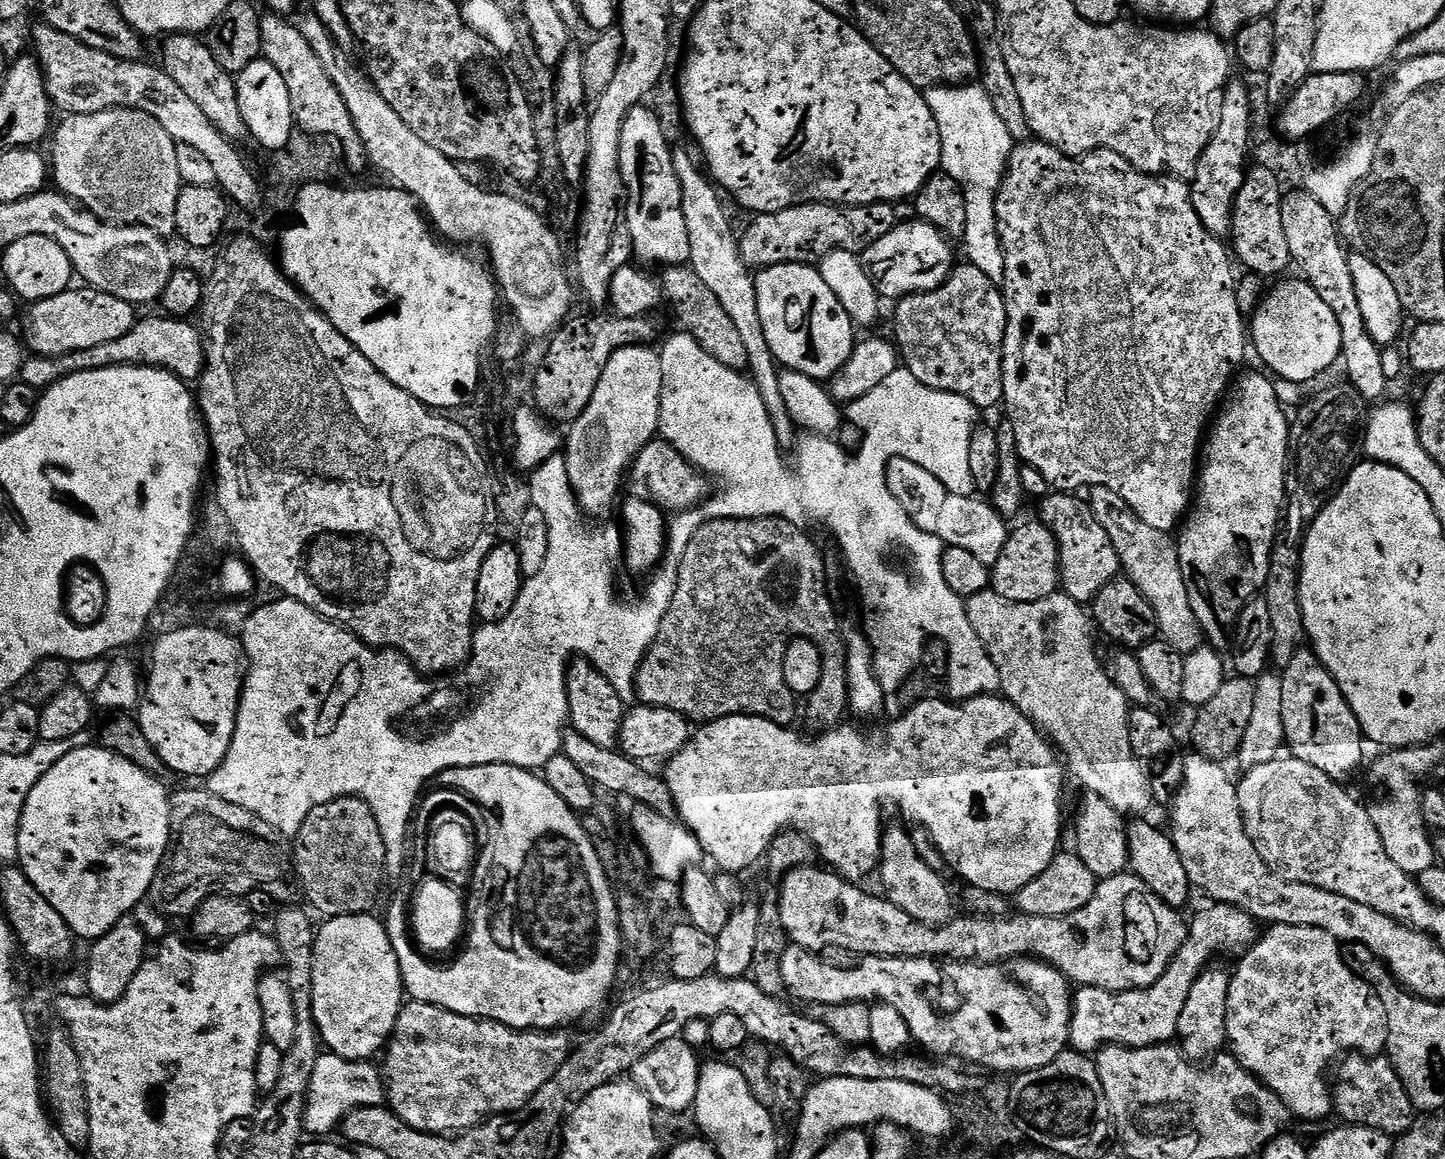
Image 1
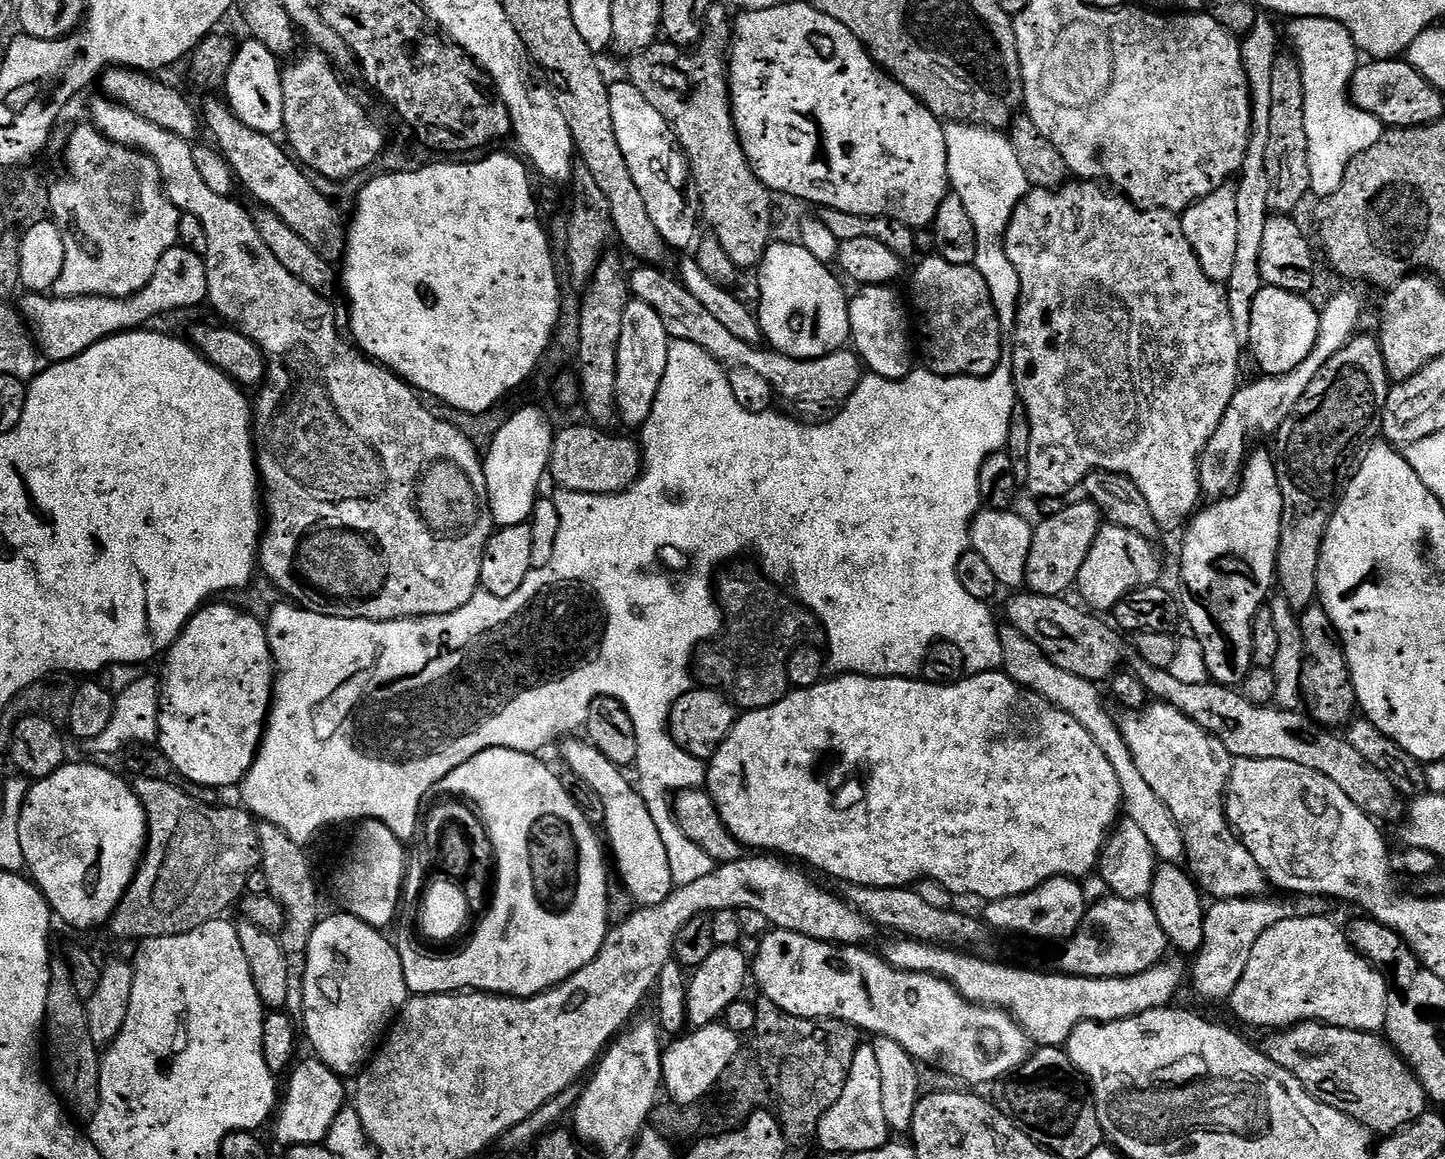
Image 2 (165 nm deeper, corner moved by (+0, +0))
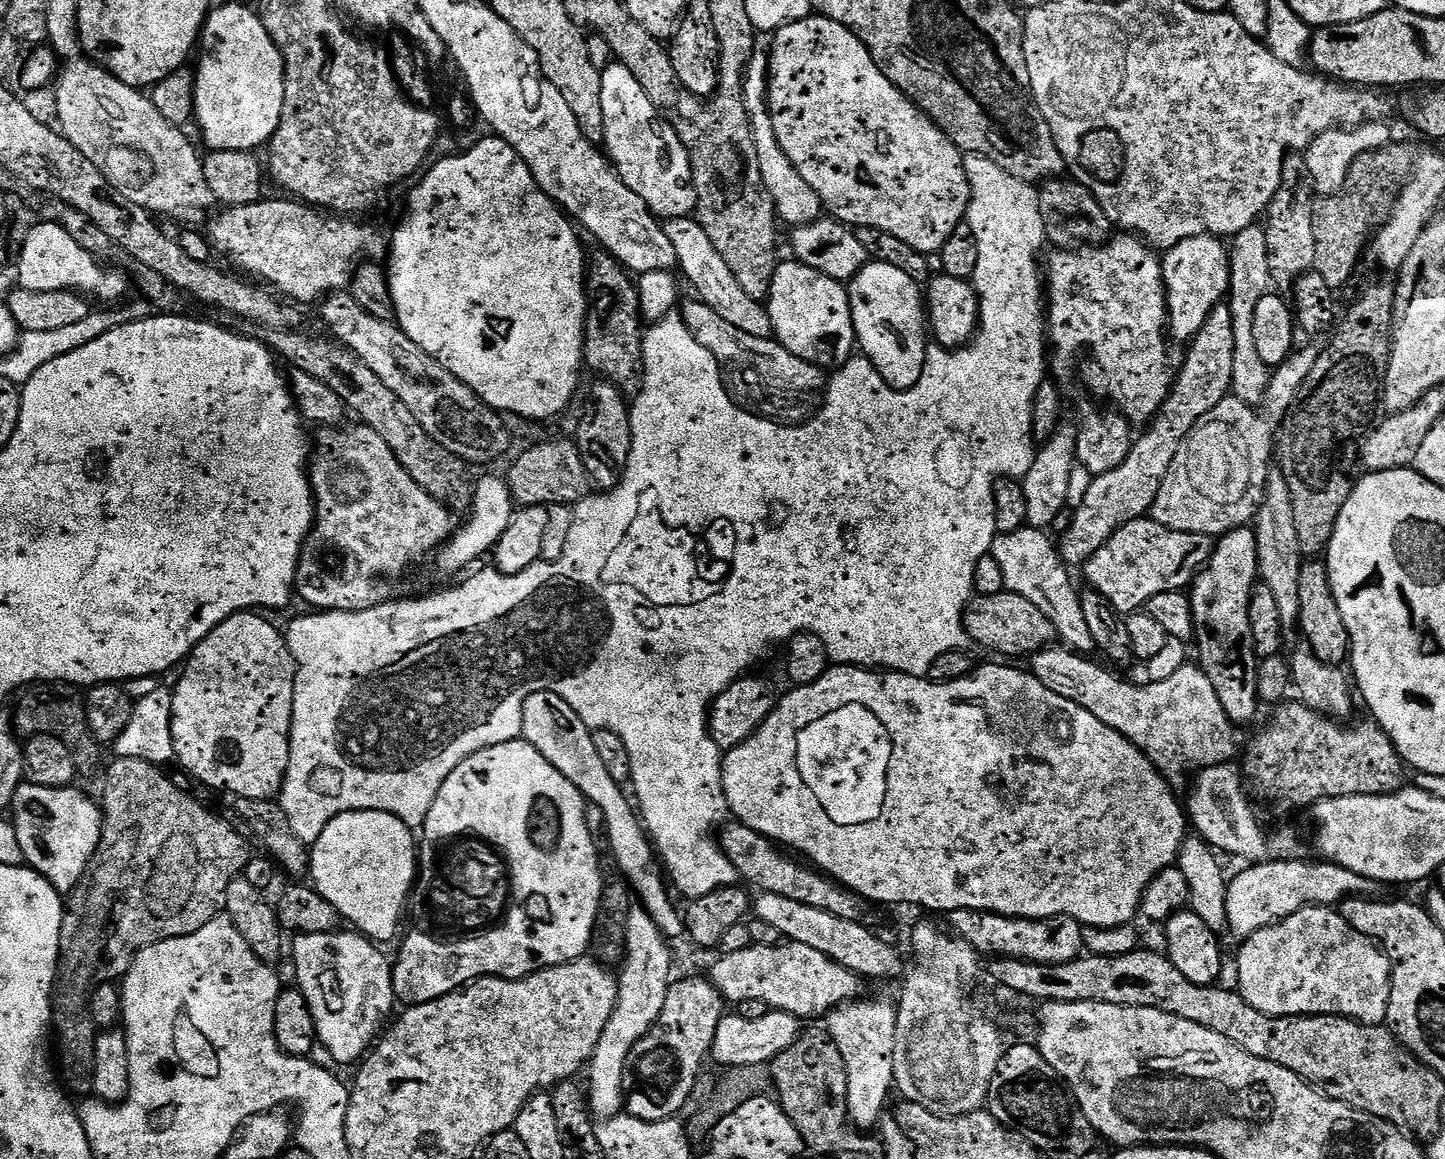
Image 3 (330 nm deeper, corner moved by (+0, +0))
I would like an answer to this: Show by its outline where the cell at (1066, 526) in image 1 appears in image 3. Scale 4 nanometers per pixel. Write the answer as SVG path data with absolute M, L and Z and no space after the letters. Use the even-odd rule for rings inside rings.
M1145 518L1121 526L1088 559L1082 572L1088 579L1087 587L1104 595L1116 613L1131 614L1141 611L1154 594L1187 589L1211 558L1213 547L1211 536L1170 530L1154 519Z

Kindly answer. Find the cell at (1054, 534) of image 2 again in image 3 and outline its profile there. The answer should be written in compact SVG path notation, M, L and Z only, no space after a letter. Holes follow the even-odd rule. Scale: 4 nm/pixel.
M1221 302L1213 308L1202 322L1202 330L1192 337L1187 348L1188 353L1183 353L1176 380L1164 399L1164 405L1143 429L1144 436L1137 435L1133 439L1126 460L1114 470L1087 481L1088 489L1083 489L1080 504L1072 513L1070 530L1066 530L1066 534L1058 540L1058 551L1065 565L1087 564L1088 559L1121 526L1143 520L1151 513L1154 498L1158 498L1158 490L1162 490L1162 482L1170 471L1170 462L1174 462L1174 454L1178 454L1178 446L1182 446L1186 434L1190 434L1202 414L1214 410L1214 406L1218 406L1218 402L1225 400L1232 392L1234 322L1230 318L1227 303Z

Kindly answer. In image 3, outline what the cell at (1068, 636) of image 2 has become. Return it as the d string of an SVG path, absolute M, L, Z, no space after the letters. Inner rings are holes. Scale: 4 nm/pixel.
M1010 591L990 594L989 596L973 595L964 610L964 628L968 632L968 639L973 645L981 644L988 652L997 652L997 657L1024 656L1047 648L1057 639L1056 631L1051 622L1030 602L1022 598L1022 594Z

